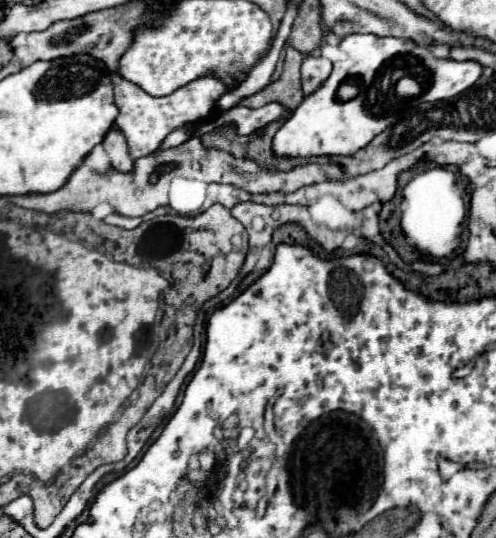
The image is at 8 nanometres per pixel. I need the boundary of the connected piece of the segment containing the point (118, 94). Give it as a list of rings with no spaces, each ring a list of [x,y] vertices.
[[[212,74],[200,76],[192,82],[188,82],[186,86],[178,88],[176,92],[172,92],[168,96],[162,96],[162,98],[154,98],[154,96],[146,94],[140,86],[136,86],[128,80],[116,82],[114,84],[114,104],[118,106],[120,114],[118,114],[112,130],[120,130],[126,136],[130,158],[148,156],[162,144],[162,140],[170,132],[174,132],[178,128],[184,128],[188,124],[210,122],[210,118],[212,118],[210,114],[216,112],[218,98],[222,94],[230,92],[230,90],[234,90],[234,86],[226,84],[222,78],[212,76]]]

